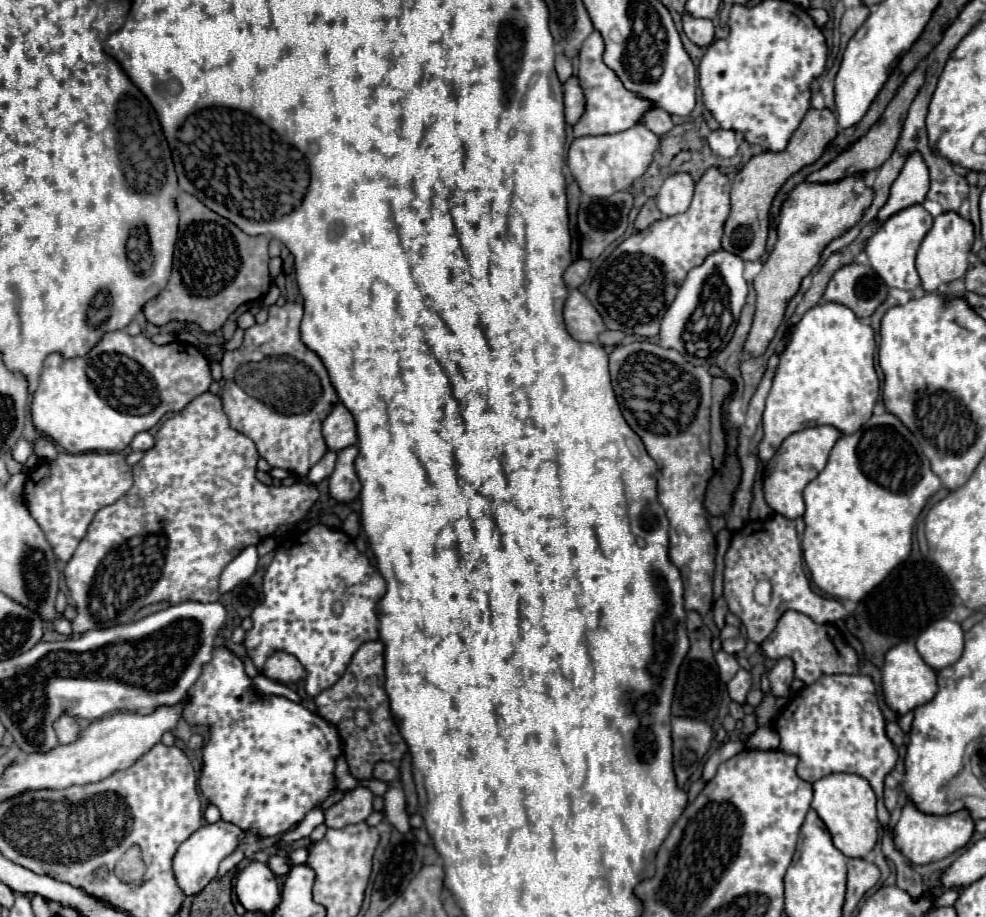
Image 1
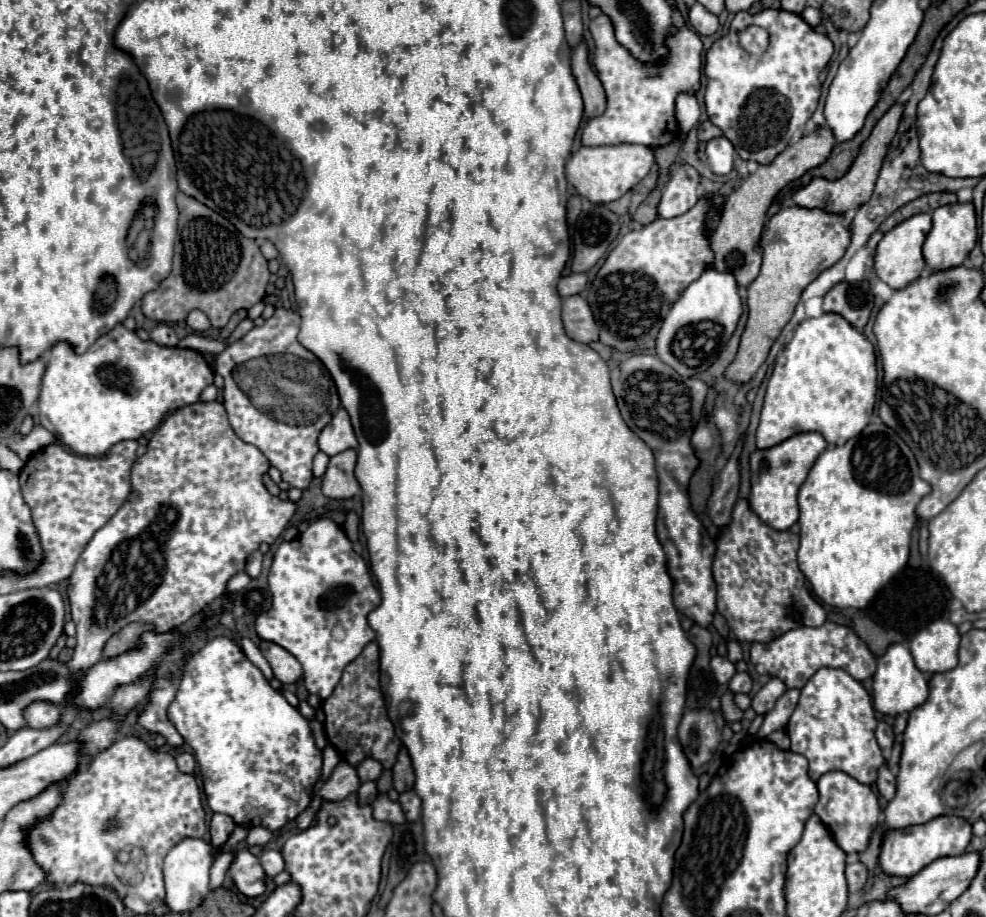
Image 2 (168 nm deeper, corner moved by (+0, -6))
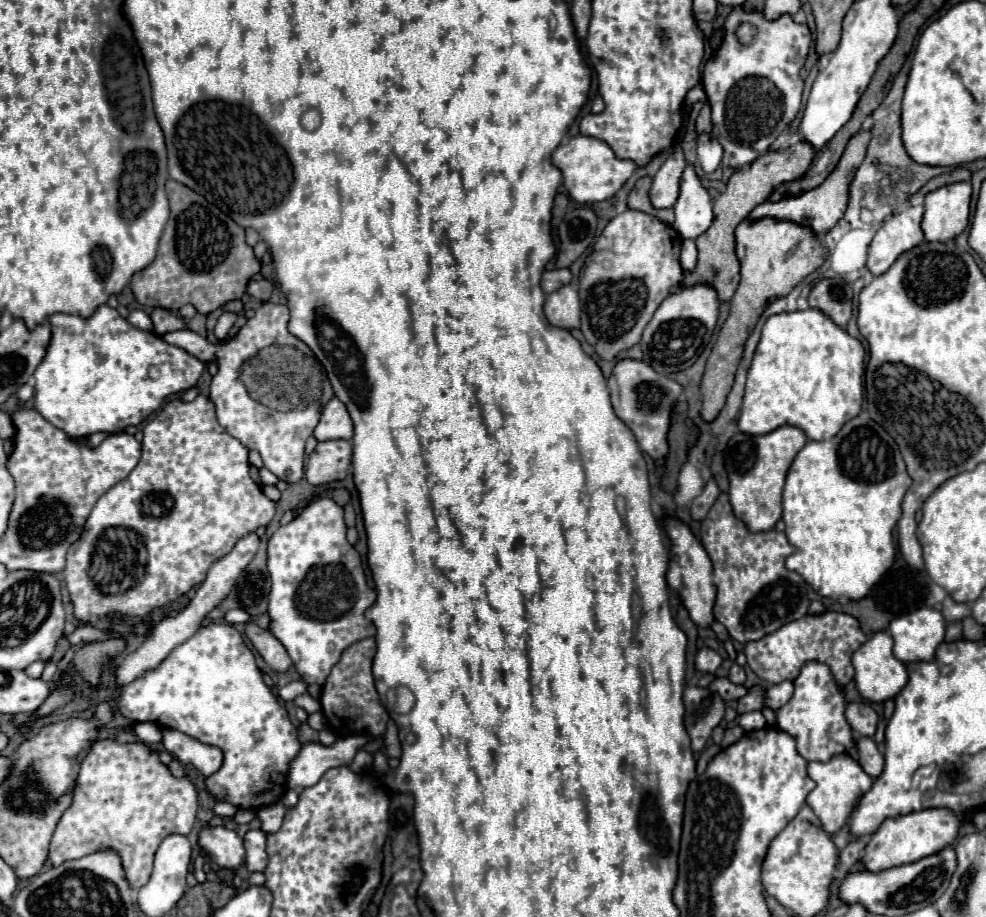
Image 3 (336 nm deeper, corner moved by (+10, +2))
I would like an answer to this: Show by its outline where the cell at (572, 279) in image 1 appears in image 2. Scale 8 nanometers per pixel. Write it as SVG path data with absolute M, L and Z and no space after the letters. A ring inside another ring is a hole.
M572 273L568 277L562 277L558 281L558 293L560 297L570 297L582 293L586 287L586 273Z

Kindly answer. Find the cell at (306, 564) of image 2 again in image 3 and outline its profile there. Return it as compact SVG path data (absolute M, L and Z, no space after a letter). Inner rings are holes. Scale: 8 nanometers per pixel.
M322 497L312 501L288 525L280 527L268 541L268 573L272 577L272 589L268 595L270 633L286 647L302 681L306 685L322 685L348 645L374 637L376 633L374 625L364 617L364 611L376 601L376 593L366 583L358 551L346 541L342 507L328 497Z

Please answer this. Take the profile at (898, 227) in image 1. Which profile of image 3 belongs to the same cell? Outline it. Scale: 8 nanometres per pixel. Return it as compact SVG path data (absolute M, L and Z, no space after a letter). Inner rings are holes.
M912 205L900 215L886 217L882 225L878 227L870 251L866 267L872 271L872 275L886 273L892 267L892 261L900 257L900 253L906 253L908 249L914 249L924 241L920 221L924 215L922 205Z

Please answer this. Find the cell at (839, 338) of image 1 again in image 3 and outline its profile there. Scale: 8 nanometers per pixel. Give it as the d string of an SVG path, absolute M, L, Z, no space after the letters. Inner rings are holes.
M820 309L772 315L762 329L752 367L748 371L744 403L738 421L740 431L746 435L764 435L774 431L776 427L794 425L814 441L834 437L842 429L842 425L856 417L862 409L865 357L866 351L862 343L856 337L848 335L842 327L838 327L828 315L820 313Z

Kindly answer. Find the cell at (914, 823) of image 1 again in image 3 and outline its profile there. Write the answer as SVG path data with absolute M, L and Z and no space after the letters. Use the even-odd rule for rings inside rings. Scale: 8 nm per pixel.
M944 807L924 809L918 813L900 815L896 819L886 819L880 825L880 829L872 835L870 843L866 845L862 863L866 865L868 871L874 871L874 873L904 865L904 863L914 863L922 857L928 857L952 845L952 841L958 837L958 829L960 829L960 817L954 815L954 811L944 809Z

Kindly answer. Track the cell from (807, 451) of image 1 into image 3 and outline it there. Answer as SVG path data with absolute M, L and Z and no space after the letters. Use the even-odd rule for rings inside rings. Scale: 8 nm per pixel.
M782 425L766 435L744 435L736 433L728 441L724 455L726 471L730 473L730 503L750 531L768 531L782 517L782 489L788 475L788 469L796 453L806 445L808 437L802 429L792 425Z

